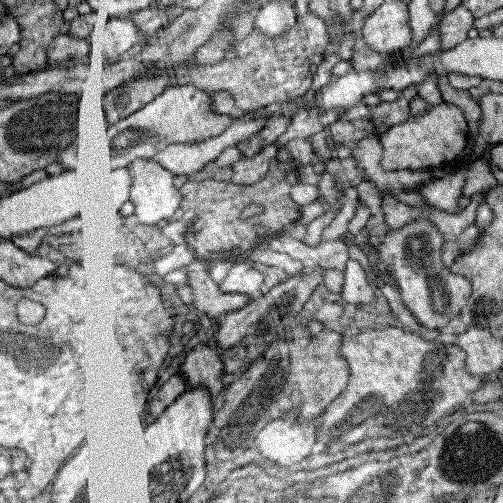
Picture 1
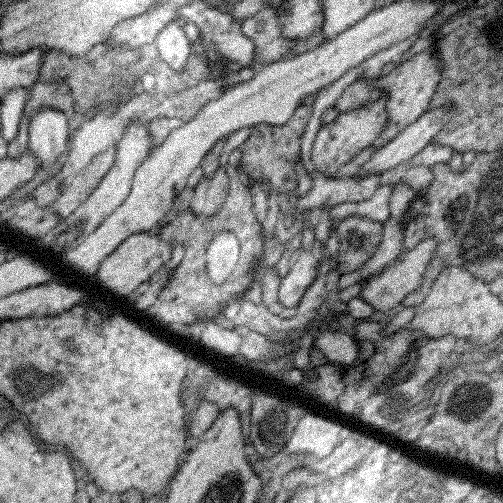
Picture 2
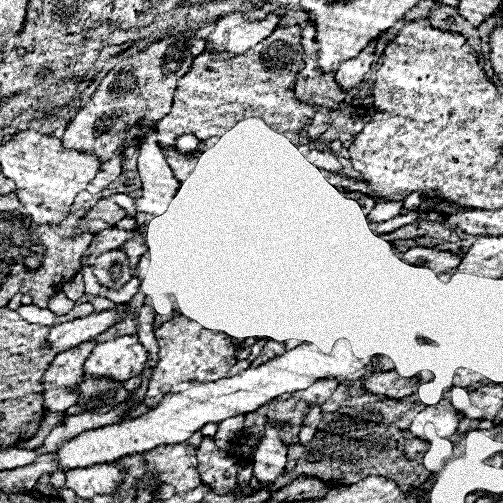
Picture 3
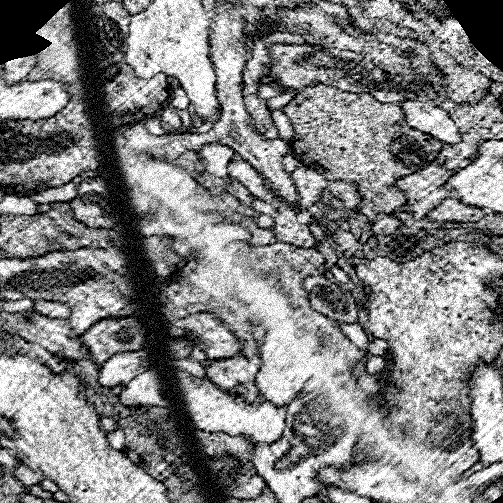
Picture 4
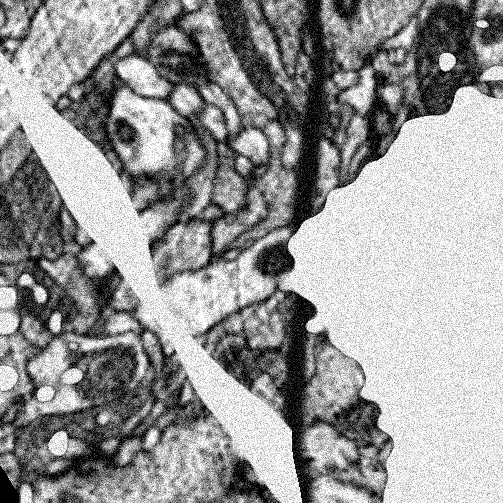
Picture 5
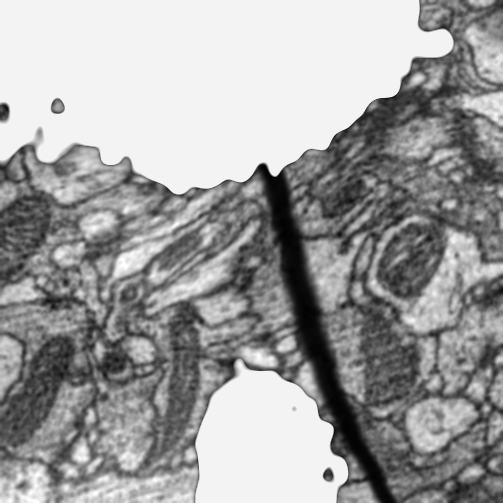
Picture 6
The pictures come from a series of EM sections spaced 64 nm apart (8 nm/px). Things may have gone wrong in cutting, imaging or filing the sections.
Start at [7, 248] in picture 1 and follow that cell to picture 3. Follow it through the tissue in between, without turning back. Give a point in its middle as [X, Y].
[477, 223]

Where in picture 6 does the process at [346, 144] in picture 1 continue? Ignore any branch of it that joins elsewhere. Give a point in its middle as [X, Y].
[194, 383]

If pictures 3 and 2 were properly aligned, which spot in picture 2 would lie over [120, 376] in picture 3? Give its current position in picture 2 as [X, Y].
[340, 122]

